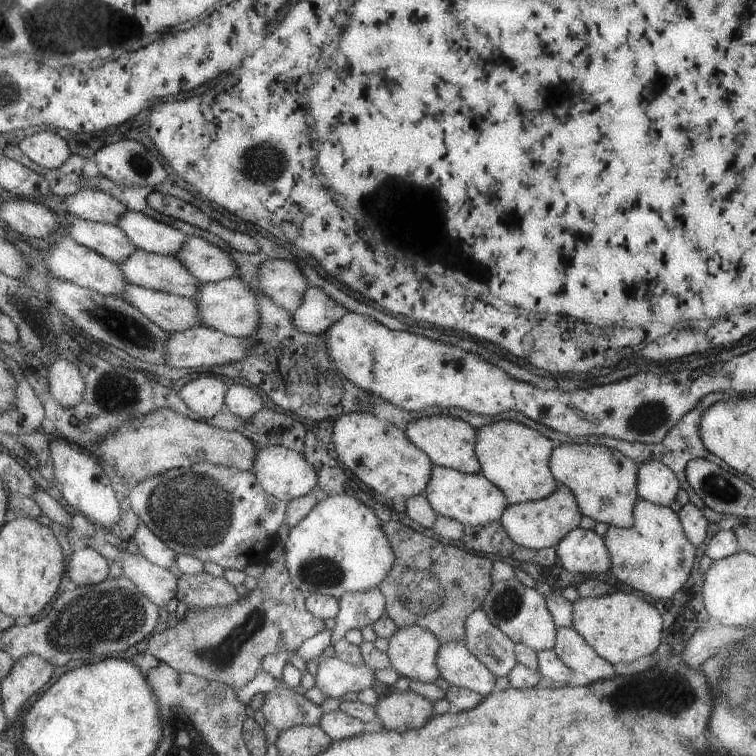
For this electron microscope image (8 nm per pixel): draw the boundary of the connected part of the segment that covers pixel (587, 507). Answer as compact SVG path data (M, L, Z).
M559 443L554 446L547 460L549 472L559 485L566 486L575 498L579 512L596 522L618 526L624 529L633 526L633 506L637 502L635 494L635 474L637 465L618 450L601 445L586 443Z

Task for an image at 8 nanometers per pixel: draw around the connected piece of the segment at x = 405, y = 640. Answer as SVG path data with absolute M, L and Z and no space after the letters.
M418 626L397 628L387 642L386 655L400 676L426 683L440 677L435 666L439 642L428 630Z

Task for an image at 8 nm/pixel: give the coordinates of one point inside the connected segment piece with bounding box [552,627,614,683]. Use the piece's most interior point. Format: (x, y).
(569, 647)

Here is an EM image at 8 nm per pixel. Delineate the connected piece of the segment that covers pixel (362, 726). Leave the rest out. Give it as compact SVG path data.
M341 710L325 713L320 725L335 741L353 738L358 736L358 734L374 733L382 728L381 722L378 720L373 720L373 722L361 722L359 719Z

